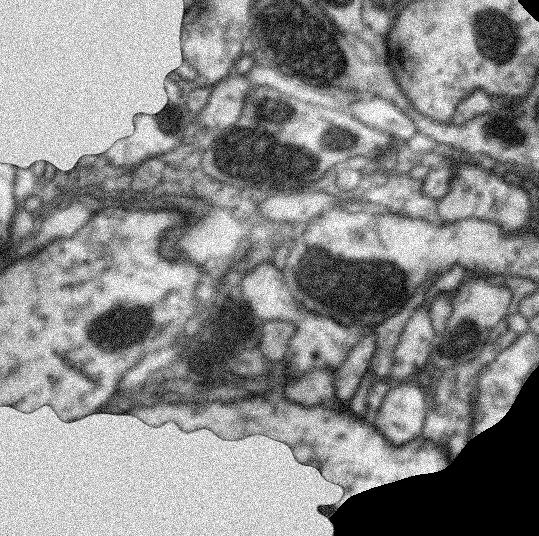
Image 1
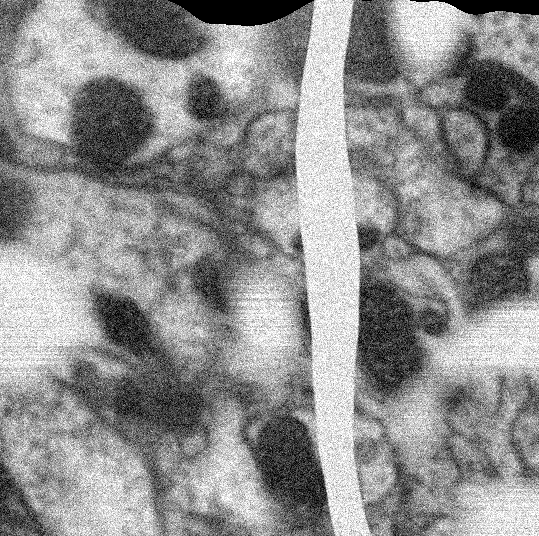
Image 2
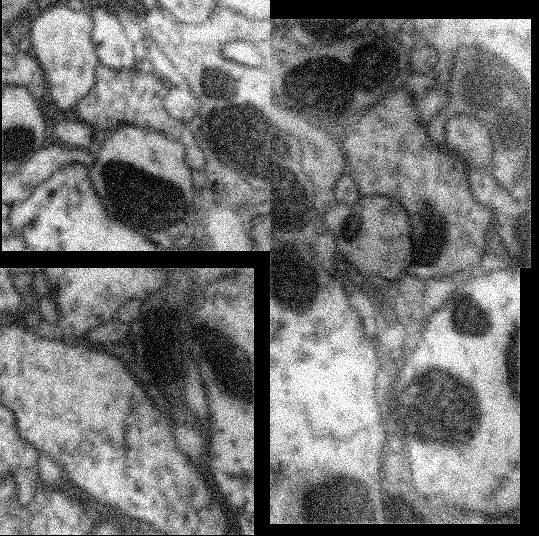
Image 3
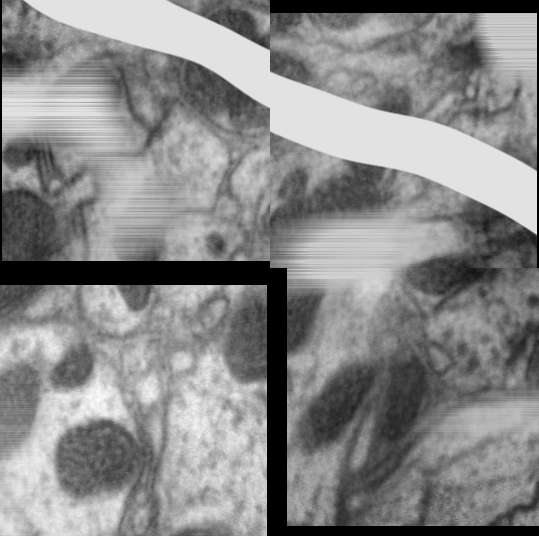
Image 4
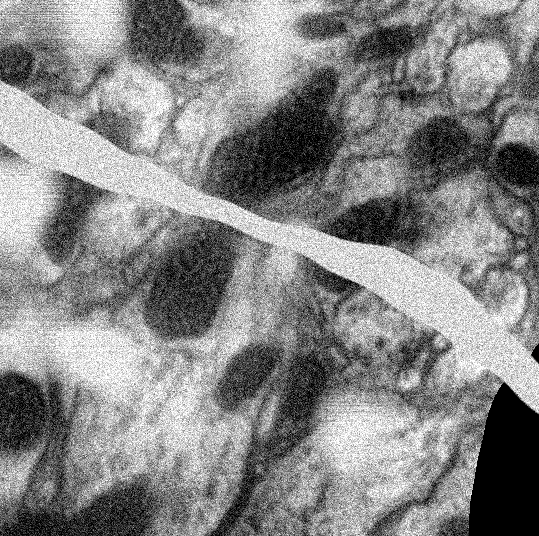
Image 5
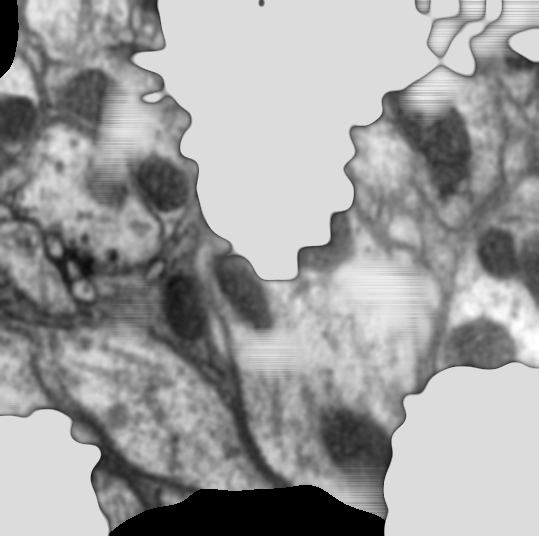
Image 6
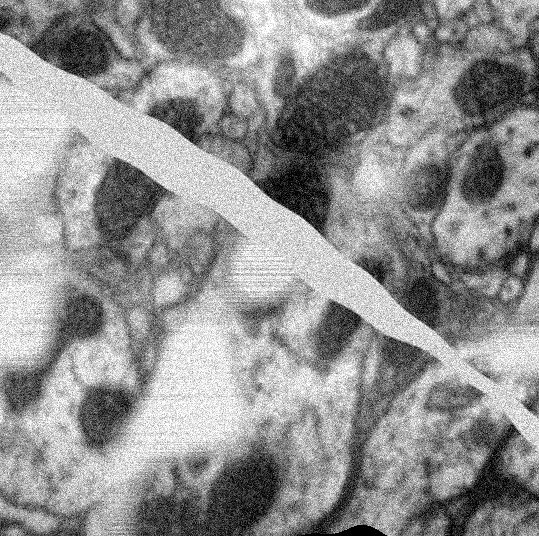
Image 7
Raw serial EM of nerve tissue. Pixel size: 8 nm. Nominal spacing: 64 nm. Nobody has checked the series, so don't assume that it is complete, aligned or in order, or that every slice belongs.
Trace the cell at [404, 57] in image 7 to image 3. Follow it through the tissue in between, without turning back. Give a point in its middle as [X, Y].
[180, 104]

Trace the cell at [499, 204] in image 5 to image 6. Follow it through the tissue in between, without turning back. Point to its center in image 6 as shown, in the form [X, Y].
[8, 180]

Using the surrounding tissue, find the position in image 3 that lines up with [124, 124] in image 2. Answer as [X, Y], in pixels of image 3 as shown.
[437, 398]

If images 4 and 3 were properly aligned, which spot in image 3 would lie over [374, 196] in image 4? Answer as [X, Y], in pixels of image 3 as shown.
[207, 111]

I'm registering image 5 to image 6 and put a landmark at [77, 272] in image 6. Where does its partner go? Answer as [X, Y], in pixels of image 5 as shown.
[416, 362]

